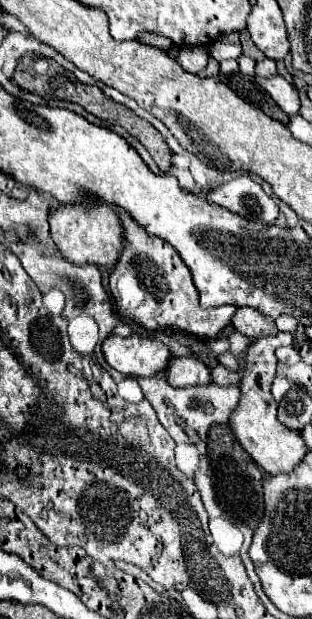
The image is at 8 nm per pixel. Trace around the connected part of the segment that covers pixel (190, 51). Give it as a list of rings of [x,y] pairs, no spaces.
[[[184,46],[178,54],[178,62],[188,72],[198,74],[206,66],[206,50],[200,46]]]

